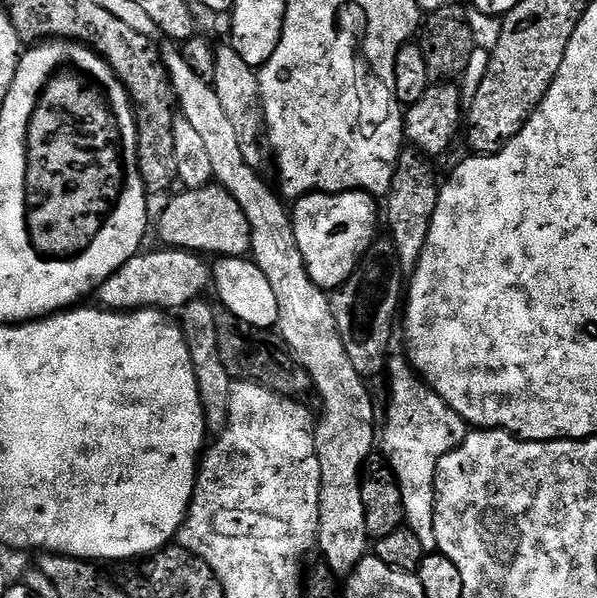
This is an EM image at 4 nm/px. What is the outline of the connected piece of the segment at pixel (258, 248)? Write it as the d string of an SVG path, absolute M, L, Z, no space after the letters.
M166 43L166 46L161 46L162 62L170 76L170 86L174 88L174 100L177 108L180 110L180 116L188 119L188 123L192 123L192 128L200 134L202 142L206 145L208 156L212 162L212 171L214 172L214 181L221 185L223 189L227 189L232 195L232 199L236 199L236 203L240 203L240 207L244 207L244 215L248 215L248 223L252 231L252 243L250 244L250 253L254 264L260 267L260 271L264 271L265 277L268 279L269 285L272 286L272 291L276 295L276 307L278 308L278 324L277 332L282 332L281 340L284 342L285 348L294 354L298 364L308 371L310 376L310 384L313 392L318 392L318 397L322 400L322 418L319 416L316 421L314 430L314 442L316 443L316 451L320 459L320 475L322 476L322 486L320 487L320 523L318 524L318 544L317 548L322 549L322 557L325 568L329 569L335 575L348 575L362 561L363 557L368 553L368 534L366 532L366 524L364 523L364 499L362 498L362 474L364 466L371 460L370 452L376 449L376 425L374 429L374 401L370 398L370 389L367 382L356 371L356 367L352 367L352 359L348 359L348 351L344 351L344 343L340 339L340 331L336 327L336 319L334 312L330 306L331 298L328 296L327 290L321 289L316 283L312 283L312 275L308 275L308 267L304 267L304 255L300 255L300 247L296 243L296 235L294 234L294 223L292 220L291 210L288 208L287 202L283 200L277 192L274 193L266 186L264 178L258 174L259 170L248 163L248 159L244 159L244 151L240 151L240 142L236 139L236 131L232 128L232 122L228 120L228 114L224 112L224 106L220 104L220 98L217 97L213 84L204 79L200 79L200 75L196 75L196 71L192 71L192 67L188 67L188 59L184 59L181 48L174 43Z

